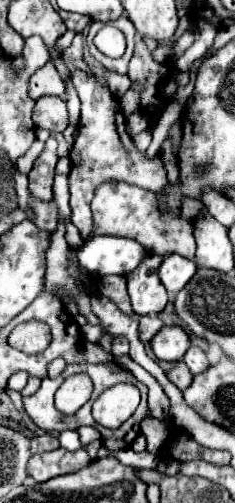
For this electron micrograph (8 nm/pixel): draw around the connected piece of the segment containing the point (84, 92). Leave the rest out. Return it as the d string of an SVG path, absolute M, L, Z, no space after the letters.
M76 69L72 73L74 89L82 103L82 115L80 115L80 127L78 137L70 149L70 221L80 229L80 235L86 237L92 231L92 211L90 201L94 197L94 191L100 183L106 181L122 181L122 183L134 183L138 187L160 191L168 179L166 169L160 161L160 157L146 159L144 153L140 153L134 147L132 137L126 133L124 117L120 113L116 97L110 93L106 85L102 85L92 73L86 73L82 69Z

